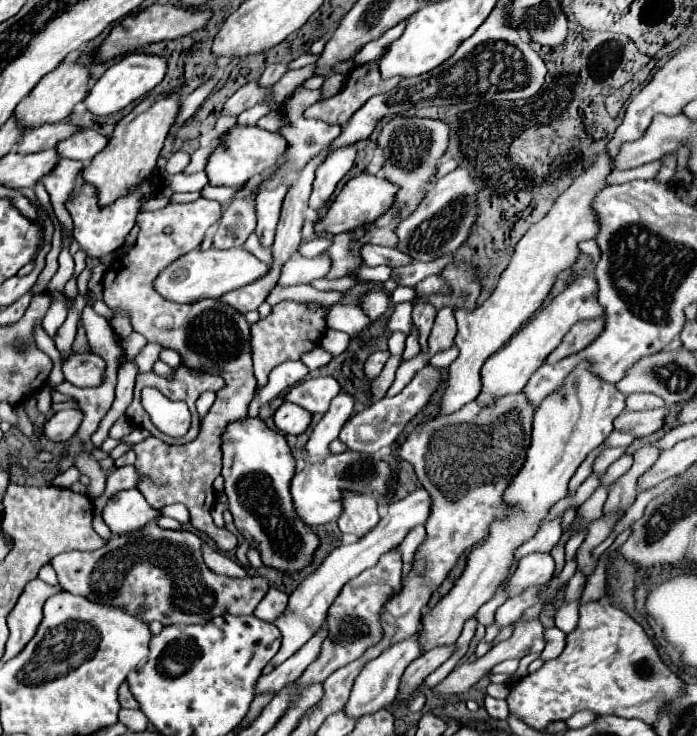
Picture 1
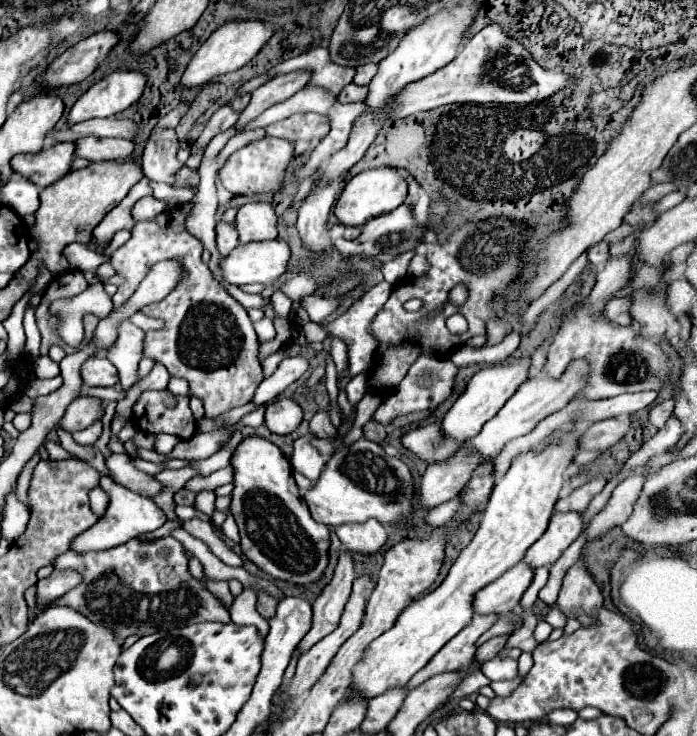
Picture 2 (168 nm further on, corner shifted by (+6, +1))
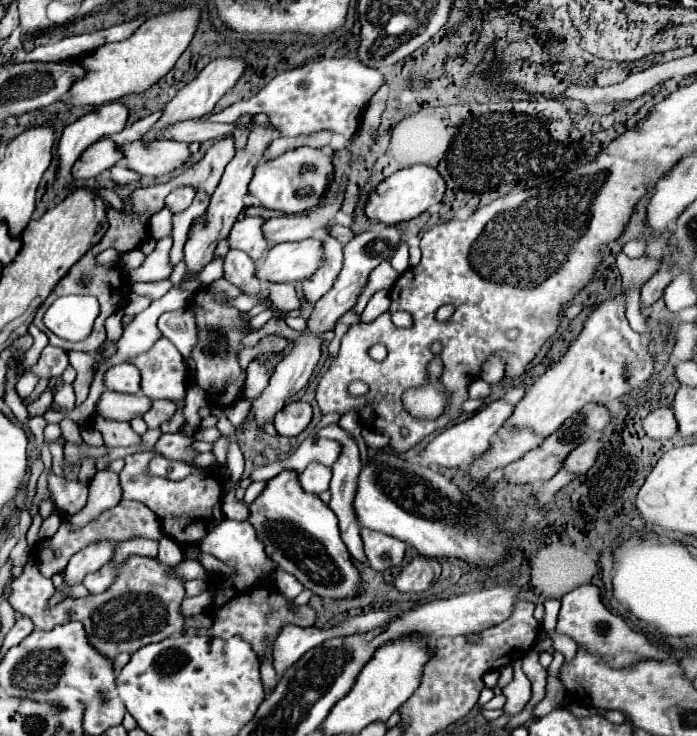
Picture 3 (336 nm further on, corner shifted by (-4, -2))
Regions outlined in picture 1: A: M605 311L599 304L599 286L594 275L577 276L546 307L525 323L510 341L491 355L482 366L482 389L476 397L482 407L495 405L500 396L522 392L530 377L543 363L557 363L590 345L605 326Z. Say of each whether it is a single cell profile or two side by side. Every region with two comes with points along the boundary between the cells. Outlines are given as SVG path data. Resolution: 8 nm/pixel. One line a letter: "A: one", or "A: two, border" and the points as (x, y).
A: two, border (604, 314), (602, 313), (595, 319), (582, 319), (575, 323), (546, 357), (546, 361)

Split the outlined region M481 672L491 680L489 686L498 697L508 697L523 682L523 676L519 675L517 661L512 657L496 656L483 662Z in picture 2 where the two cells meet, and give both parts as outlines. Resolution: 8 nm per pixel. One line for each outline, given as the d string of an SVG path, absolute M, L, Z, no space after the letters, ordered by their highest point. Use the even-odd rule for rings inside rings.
M496 656L491 660L483 662L481 672L491 681L511 680L516 675L519 675L517 661L513 660L512 657Z
M516 675L511 680L491 681L489 686L492 687L498 697L508 697L521 682L523 682L523 676Z

